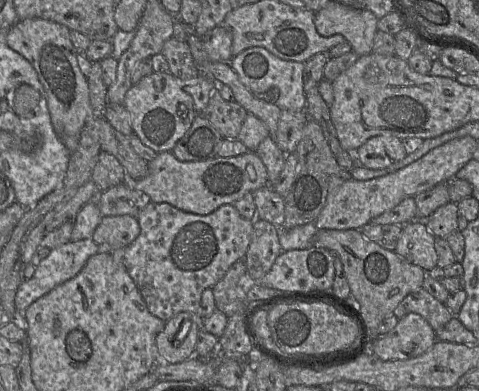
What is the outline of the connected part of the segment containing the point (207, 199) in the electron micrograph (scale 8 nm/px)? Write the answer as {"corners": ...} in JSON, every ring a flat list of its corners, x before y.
{"corners":[[164,151,148,162,145,177,127,179,125,183,132,189,146,193,154,203,168,203,185,212,208,215,220,206,233,204,246,193,268,185,268,173,261,158,253,151,234,157,191,162,181,162,171,151]]}

